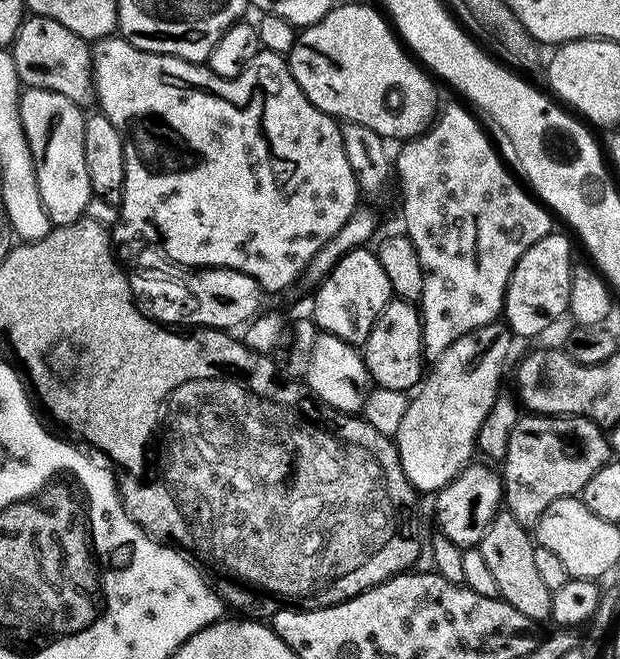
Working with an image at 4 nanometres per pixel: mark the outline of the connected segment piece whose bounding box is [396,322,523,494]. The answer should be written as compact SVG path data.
M505 323L487 324L477 328L472 335L464 335L443 351L436 370L429 371L414 398L407 403L406 413L399 417L396 445L403 473L415 491L435 493L456 479L457 473L465 467L475 453L476 436L482 422L493 408L501 393L500 384L522 354L523 341L515 336Z

